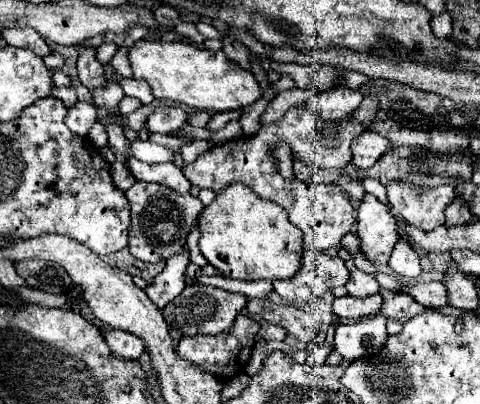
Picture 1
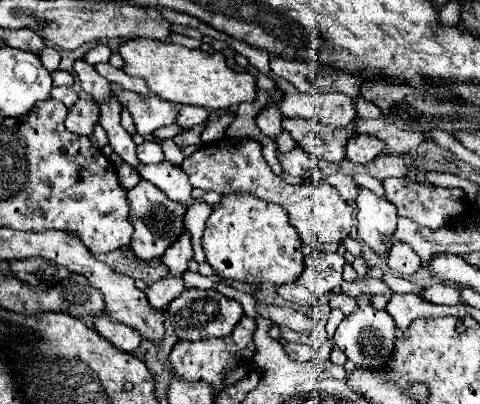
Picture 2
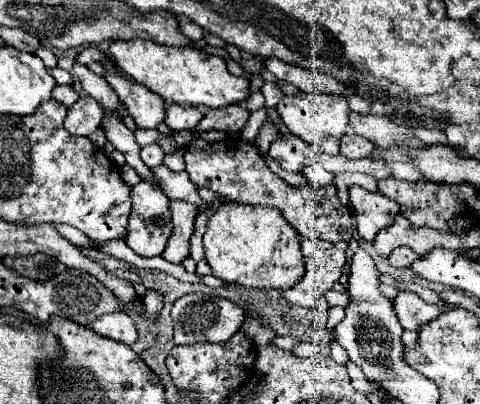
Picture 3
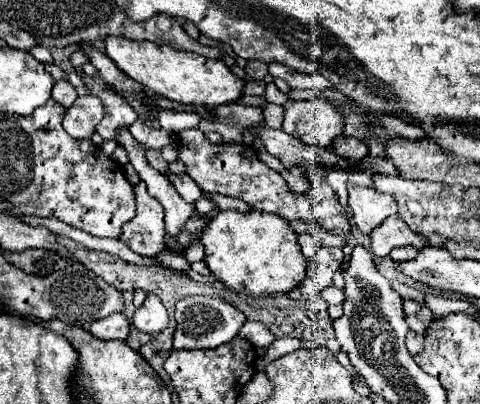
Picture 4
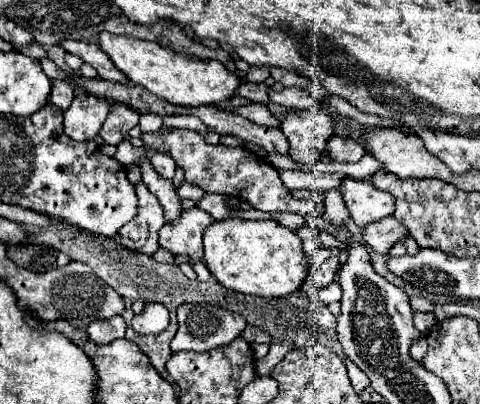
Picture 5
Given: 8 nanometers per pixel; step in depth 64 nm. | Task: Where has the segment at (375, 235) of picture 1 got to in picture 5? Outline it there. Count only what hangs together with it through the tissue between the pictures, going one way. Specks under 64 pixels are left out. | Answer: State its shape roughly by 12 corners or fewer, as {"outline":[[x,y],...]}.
{"outline":[[344,178],[340,192],[360,228],[394,214],[372,182]]}

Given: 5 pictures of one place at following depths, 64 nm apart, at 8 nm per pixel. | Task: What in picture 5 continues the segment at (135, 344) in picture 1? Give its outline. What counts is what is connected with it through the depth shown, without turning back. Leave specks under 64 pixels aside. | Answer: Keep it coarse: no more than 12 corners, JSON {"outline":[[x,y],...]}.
{"outline":[[122,316],[96,320],[88,328],[88,338],[108,344],[124,338]]}

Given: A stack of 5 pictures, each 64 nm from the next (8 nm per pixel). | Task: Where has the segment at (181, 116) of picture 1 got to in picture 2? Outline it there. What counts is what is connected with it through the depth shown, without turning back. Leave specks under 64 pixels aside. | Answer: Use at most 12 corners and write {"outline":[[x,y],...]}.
{"outline":[[112,84],[142,136],[176,118],[176,104]]}

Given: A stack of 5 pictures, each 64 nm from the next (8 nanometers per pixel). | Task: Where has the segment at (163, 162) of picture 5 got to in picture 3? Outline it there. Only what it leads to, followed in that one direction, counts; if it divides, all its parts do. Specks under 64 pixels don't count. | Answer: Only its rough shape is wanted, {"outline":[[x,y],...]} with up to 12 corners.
{"outline":[[158,144],[142,148],[140,156],[146,166],[156,168],[164,160]]}

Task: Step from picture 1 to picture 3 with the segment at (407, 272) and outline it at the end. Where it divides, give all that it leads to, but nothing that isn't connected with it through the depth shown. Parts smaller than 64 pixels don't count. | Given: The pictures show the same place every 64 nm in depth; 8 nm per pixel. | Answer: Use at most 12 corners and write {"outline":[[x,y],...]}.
{"outline":[[404,248],[388,256],[390,264],[396,268],[410,266],[416,252]]}

